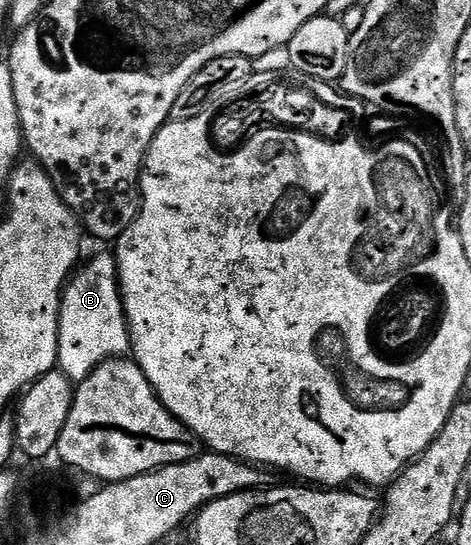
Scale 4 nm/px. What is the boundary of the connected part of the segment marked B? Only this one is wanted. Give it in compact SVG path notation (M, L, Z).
M100 254L83 266L65 285L60 298L57 367L69 381L81 382L101 363L123 357L131 347L124 305L121 304L119 282L116 276L116 259L111 254Z

